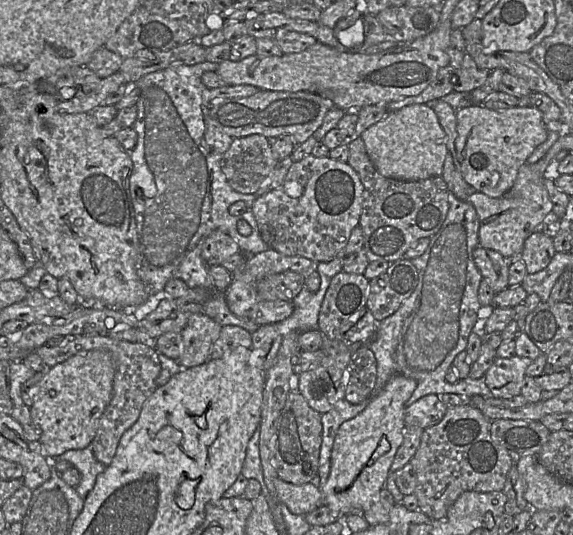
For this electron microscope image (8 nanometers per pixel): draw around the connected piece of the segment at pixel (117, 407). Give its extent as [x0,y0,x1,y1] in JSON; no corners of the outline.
[34,335,161,466]

